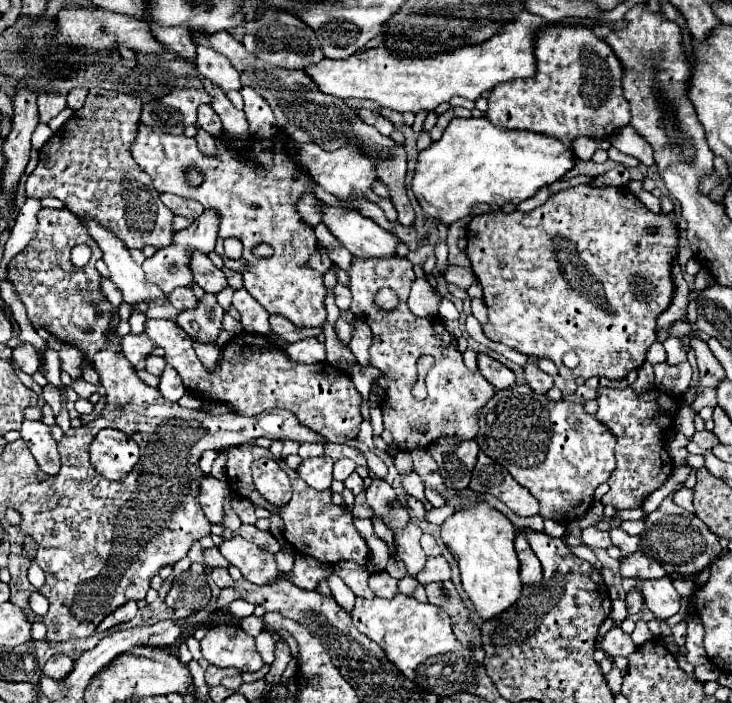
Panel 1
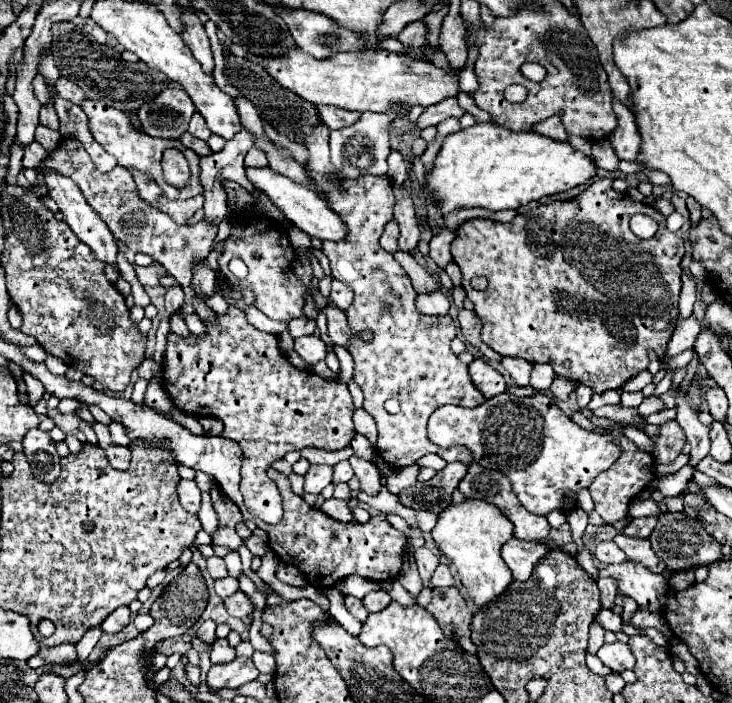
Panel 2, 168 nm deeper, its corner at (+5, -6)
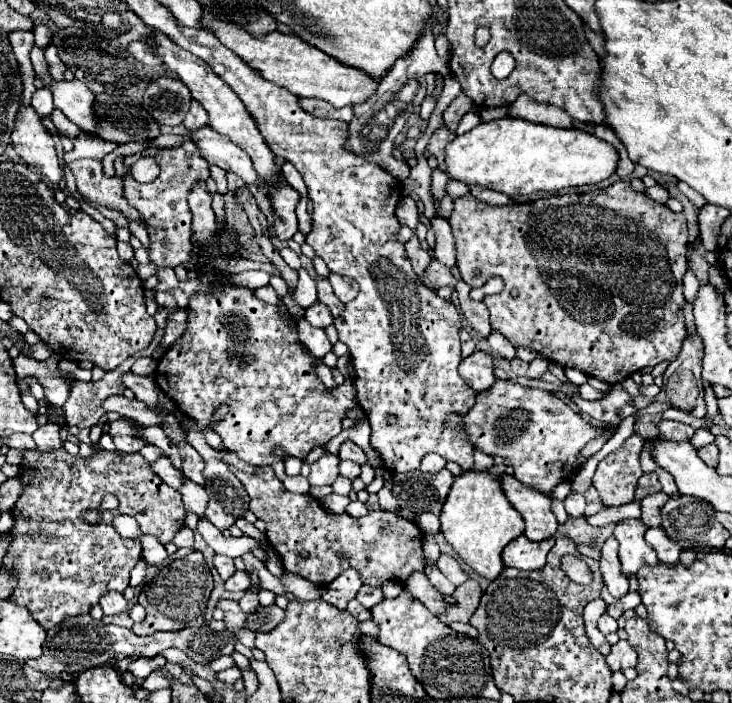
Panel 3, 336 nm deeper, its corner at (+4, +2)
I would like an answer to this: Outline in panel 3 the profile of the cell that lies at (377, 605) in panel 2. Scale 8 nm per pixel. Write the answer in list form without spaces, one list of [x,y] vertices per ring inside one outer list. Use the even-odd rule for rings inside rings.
[[[363,586],[357,592],[357,600],[363,604],[363,608],[373,608],[375,604],[379,604],[383,600],[383,592],[381,588],[373,588],[373,586]]]

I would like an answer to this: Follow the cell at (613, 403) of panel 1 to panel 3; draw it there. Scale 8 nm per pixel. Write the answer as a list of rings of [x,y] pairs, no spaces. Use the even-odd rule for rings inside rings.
[[[639,434],[629,436],[621,448],[603,458],[593,476],[593,486],[597,488],[605,506],[621,506],[633,500],[639,478],[643,476],[639,454],[643,448],[643,438]]]

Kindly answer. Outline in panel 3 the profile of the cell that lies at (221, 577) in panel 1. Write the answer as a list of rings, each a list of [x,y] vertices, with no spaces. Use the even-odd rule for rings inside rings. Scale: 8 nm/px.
[[[235,572],[235,576],[225,582],[225,588],[229,592],[245,592],[249,586],[251,586],[251,578],[247,576],[247,572]]]

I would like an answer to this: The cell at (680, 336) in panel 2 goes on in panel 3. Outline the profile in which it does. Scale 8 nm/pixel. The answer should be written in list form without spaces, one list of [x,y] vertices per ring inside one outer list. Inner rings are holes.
[[[689,268],[687,274],[683,276],[683,294],[685,294],[685,298],[687,298],[689,302],[691,302],[693,296],[697,294],[697,288],[699,288],[699,280],[697,280],[695,272]]]

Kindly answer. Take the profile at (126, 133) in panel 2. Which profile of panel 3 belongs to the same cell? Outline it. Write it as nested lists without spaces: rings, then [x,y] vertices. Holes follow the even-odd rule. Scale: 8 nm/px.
[[[73,78],[69,82],[51,82],[49,90],[57,110],[61,110],[83,132],[93,128],[93,112],[89,112],[89,108],[93,108],[93,92],[81,80]]]

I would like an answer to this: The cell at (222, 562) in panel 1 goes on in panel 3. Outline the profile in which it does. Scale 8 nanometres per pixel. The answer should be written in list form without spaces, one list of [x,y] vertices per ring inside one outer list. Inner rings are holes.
[[[215,556],[213,562],[215,562],[215,568],[217,568],[217,572],[219,572],[219,576],[221,576],[223,580],[227,580],[227,578],[231,578],[231,576],[235,574],[233,558],[227,558],[227,556]]]

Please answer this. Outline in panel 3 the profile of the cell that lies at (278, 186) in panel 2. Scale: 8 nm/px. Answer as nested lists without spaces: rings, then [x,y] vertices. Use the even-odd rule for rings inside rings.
[[[211,124],[193,130],[191,140],[197,144],[201,158],[205,158],[209,164],[217,164],[227,172],[235,172],[247,184],[257,186],[265,194],[261,184],[257,184],[257,176],[253,176],[253,166],[249,164],[249,156],[245,156],[245,152],[241,152],[241,148],[237,148],[227,136],[215,132]]]

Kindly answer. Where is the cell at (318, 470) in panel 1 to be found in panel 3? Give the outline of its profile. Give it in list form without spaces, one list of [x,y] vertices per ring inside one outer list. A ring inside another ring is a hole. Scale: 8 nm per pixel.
[[[325,454],[325,456],[321,456],[321,458],[311,466],[309,484],[311,484],[311,486],[333,484],[335,478],[339,476],[339,462],[341,462],[341,458],[335,456],[335,454]]]

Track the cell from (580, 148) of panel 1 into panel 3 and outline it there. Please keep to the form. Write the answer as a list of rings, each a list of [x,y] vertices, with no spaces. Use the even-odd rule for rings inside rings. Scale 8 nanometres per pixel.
[[[481,108],[481,120],[483,122],[491,122],[491,120],[499,120],[507,116],[507,108]]]

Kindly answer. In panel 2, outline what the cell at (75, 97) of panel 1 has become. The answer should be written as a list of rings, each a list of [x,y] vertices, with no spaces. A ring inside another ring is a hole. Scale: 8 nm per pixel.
[[[64,76],[56,82],[56,90],[58,90],[58,96],[60,96],[60,98],[70,100],[70,102],[74,102],[74,104],[82,104],[82,100],[86,100],[86,96],[84,96],[84,92],[78,88],[78,84],[74,84],[72,80],[68,80],[68,78],[64,78]]]

